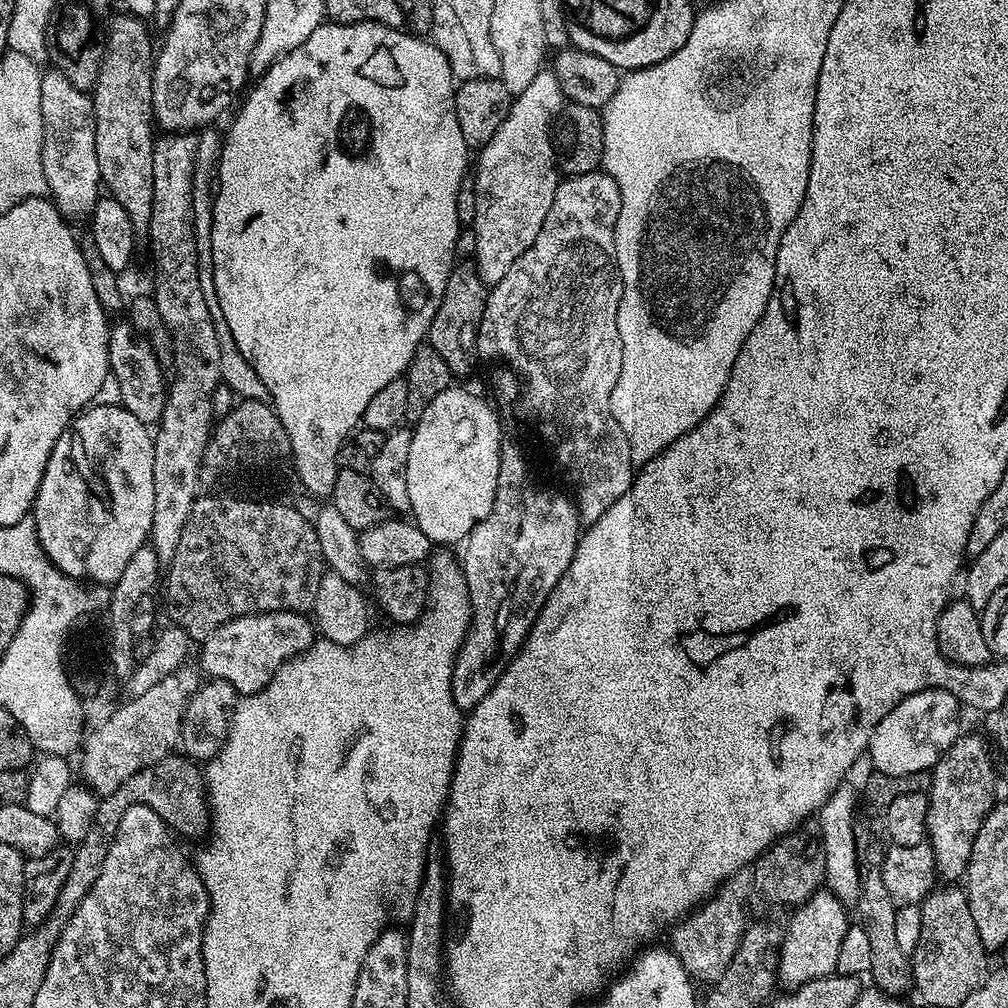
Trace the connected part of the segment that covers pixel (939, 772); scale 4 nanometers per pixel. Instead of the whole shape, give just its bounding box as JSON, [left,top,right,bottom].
[927,734,996,882]

